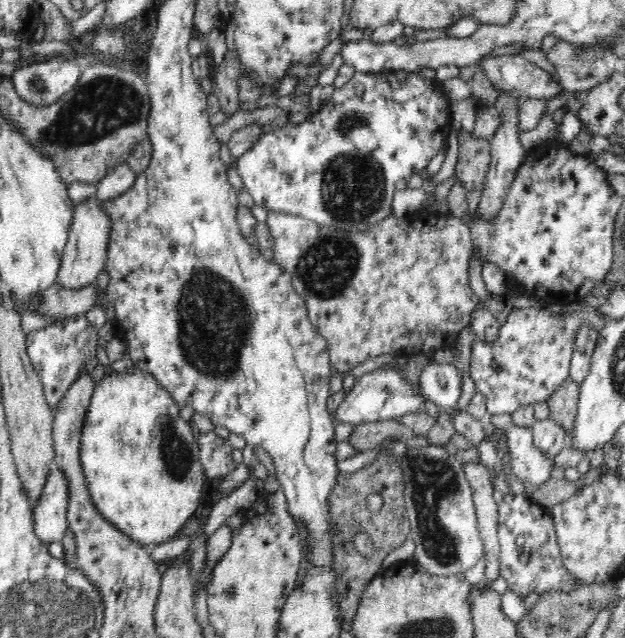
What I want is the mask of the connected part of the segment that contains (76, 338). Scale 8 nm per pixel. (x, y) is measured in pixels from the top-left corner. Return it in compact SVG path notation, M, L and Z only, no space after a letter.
M84 314L65 317L65 321L42 327L25 335L26 350L31 365L43 384L43 395L47 403L55 410L58 403L64 398L68 387L77 380L79 374L86 371L91 373L97 365L98 335Z

